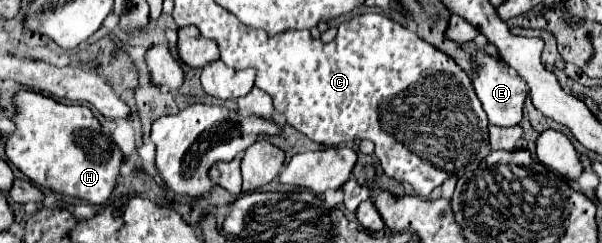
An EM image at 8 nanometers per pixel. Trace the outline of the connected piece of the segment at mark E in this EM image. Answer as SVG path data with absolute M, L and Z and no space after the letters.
M473 51L471 59L475 63L473 73L477 73L477 77L473 79L473 87L475 87L475 93L479 95L479 101L489 117L489 125L499 125L499 127L517 125L523 117L523 103L527 97L527 85L523 83L523 79L519 79L519 75L511 73L509 65L487 55L485 51Z

